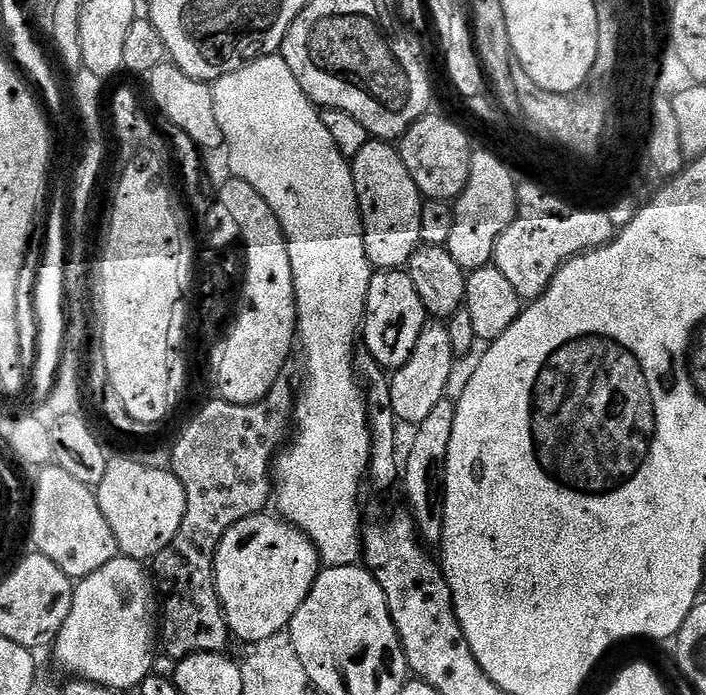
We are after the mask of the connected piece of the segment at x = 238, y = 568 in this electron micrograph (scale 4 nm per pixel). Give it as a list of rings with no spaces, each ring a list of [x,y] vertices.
[[[268,515],[251,516],[230,526],[216,551],[216,593],[224,610],[228,631],[235,639],[237,636],[245,640],[248,646],[287,629],[322,571],[322,561],[308,535],[287,520]]]

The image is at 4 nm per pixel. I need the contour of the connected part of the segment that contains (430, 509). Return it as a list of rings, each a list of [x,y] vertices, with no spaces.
[[[444,399],[434,406],[422,423],[415,425],[416,437],[408,448],[408,457],[402,460],[402,492],[408,495],[408,508],[416,530],[425,545],[439,545],[444,529],[444,463],[450,450],[450,434],[454,434],[456,405],[451,399]]]

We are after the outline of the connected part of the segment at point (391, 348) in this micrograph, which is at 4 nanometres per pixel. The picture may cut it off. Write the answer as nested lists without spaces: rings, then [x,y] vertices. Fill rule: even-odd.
[[[398,268],[373,271],[364,311],[362,344],[382,367],[395,370],[406,366],[410,354],[414,354],[414,346],[418,346],[418,334],[422,334],[429,320],[428,311],[422,306],[422,298],[418,298],[418,290],[414,290],[407,271]]]

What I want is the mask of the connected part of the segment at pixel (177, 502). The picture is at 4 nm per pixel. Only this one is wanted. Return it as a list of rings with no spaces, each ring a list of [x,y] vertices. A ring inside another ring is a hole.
[[[132,458],[109,459],[105,477],[95,489],[95,494],[106,522],[110,522],[110,530],[114,530],[119,555],[129,556],[131,560],[148,562],[153,556],[166,550],[174,534],[178,534],[178,526],[182,526],[182,518],[186,514],[186,494],[182,490],[182,482],[178,482],[176,475],[169,469],[150,469],[149,466],[140,465]]]

